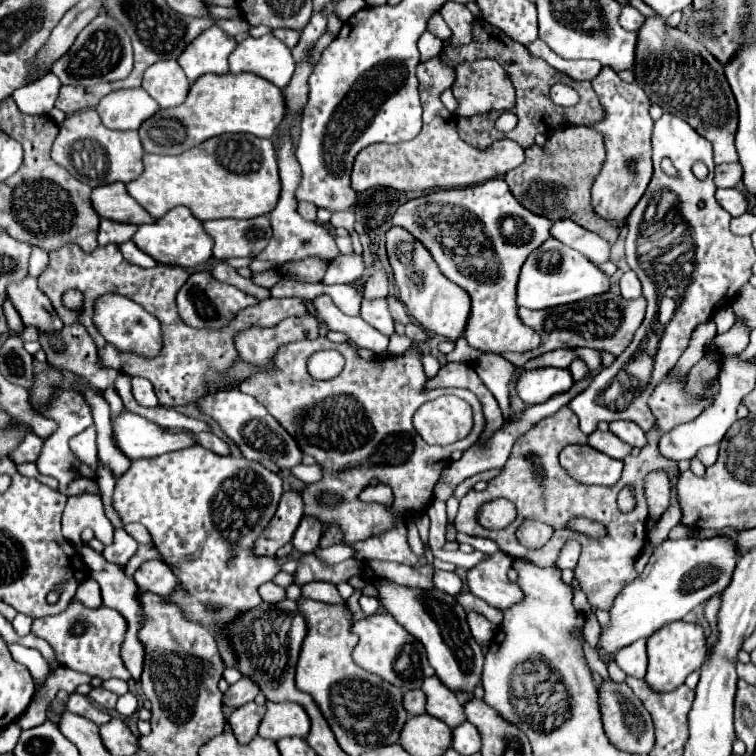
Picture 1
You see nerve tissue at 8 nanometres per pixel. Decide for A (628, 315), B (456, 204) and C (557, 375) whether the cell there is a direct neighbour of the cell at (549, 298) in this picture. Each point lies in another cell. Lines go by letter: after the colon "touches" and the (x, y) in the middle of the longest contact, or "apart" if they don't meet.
A: touches (563, 304)
B: touches (521, 268)
C: apart

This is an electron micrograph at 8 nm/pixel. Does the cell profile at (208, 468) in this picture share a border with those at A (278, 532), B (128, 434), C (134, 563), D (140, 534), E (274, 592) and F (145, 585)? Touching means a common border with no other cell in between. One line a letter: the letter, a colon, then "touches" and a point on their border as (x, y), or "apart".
A: touches (264, 529)
B: touches (165, 453)
C: touches (157, 551)
D: touches (145, 527)
E: touches (259, 588)
F: touches (174, 576)

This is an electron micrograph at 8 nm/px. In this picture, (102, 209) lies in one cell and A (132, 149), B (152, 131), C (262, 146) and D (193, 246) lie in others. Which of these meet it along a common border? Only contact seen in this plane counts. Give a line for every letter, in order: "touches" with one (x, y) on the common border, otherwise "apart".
A: touches (109, 184)
B: apart
C: touches (137, 202)
D: touches (147, 223)

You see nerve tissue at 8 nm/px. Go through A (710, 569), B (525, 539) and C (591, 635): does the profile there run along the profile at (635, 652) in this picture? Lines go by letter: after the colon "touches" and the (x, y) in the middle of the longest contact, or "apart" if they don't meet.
A: touches (629, 645)
B: apart
C: apart

